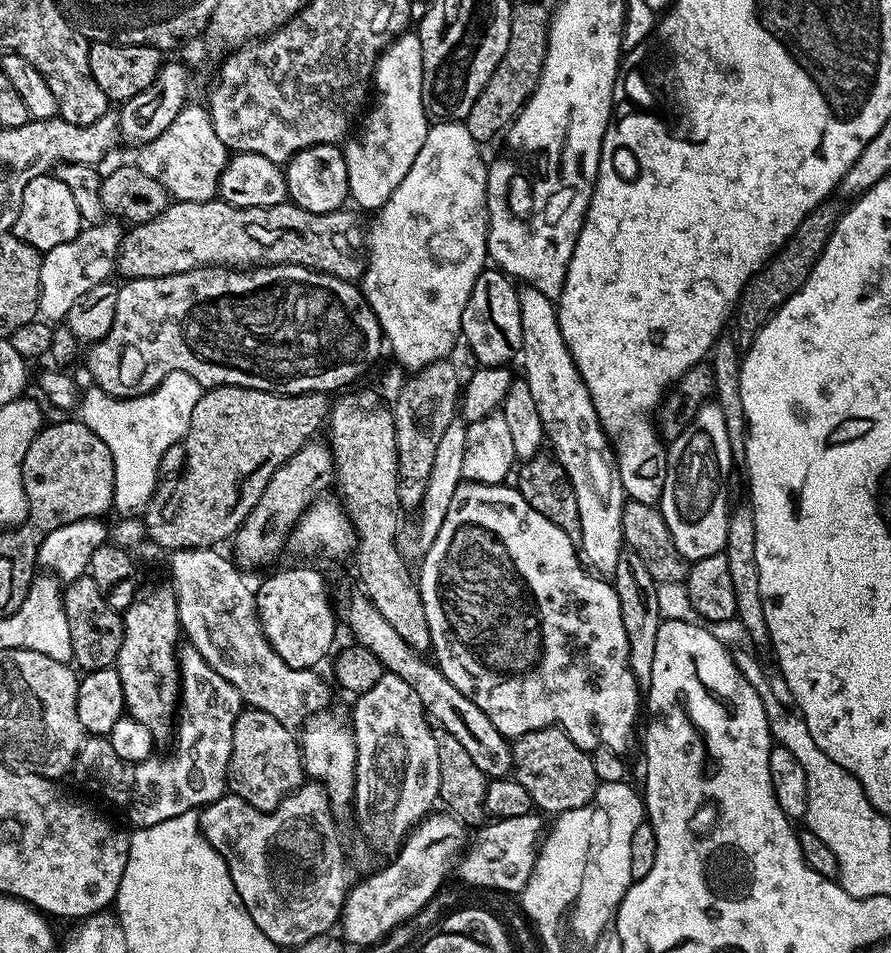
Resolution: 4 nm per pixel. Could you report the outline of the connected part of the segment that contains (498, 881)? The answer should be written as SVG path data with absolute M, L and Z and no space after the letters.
M527 812L522 814L522 818L493 819L485 823L459 857L461 878L472 888L488 888L507 894L523 892L536 865L536 853L546 832L546 824L539 818L539 815Z

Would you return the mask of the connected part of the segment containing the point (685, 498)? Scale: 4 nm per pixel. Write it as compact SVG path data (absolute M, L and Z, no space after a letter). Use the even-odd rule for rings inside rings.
M705 402L698 410L698 414L694 414L691 422L684 427L682 434L678 434L678 438L667 445L666 482L658 505L662 518L670 530L670 538L674 538L678 554L682 554L689 562L724 552L727 542L730 513L728 475L732 472L732 436L728 433L728 420L724 417L723 410L712 403Z

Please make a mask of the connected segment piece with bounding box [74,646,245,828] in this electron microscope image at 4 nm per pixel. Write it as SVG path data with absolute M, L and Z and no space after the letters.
M191 646L179 649L180 662L180 698L178 701L178 715L174 720L176 728L176 745L169 756L153 754L147 760L139 763L129 762L118 758L114 754L111 739L102 736L88 736L84 744L78 750L74 772L80 775L84 784L89 784L96 792L101 792L116 808L124 811L126 819L136 828L149 828L158 822L166 822L166 818L178 818L178 814L195 812L203 809L205 804L212 804L220 796L225 795L228 788L228 763L230 762L230 750L234 738L234 722L238 714L245 707L244 700L238 694L238 690L198 650Z

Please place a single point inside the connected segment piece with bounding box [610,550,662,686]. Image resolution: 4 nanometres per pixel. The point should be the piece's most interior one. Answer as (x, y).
(637, 594)

